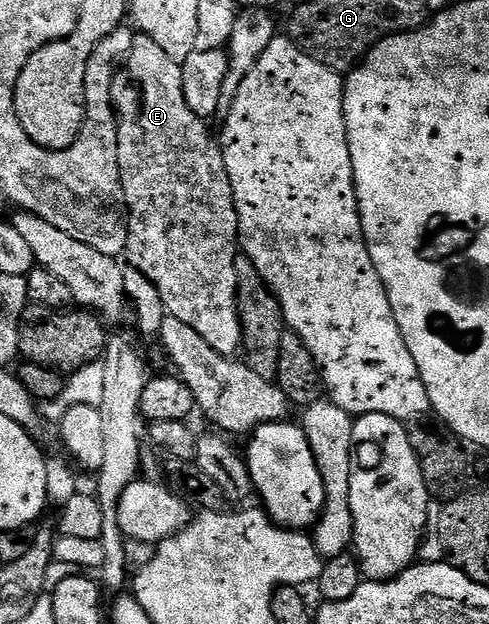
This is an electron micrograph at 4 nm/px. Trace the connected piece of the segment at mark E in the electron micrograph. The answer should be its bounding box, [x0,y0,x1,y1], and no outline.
[113,33,244,356]

